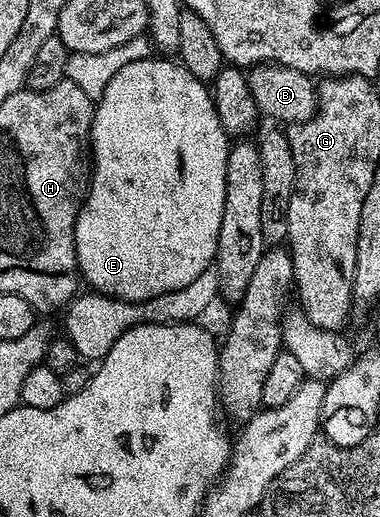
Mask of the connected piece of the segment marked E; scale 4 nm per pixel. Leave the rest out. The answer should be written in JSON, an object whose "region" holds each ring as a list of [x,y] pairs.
{"region":[[[157,58],[139,60],[138,62],[130,62],[130,66],[122,66],[122,70],[118,70],[118,74],[114,74],[114,78],[110,78],[110,86],[106,86],[102,98],[95,101],[96,113],[92,119],[92,130],[90,133],[92,138],[92,178],[88,186],[88,194],[84,198],[84,205],[80,208],[80,213],[78,214],[78,222],[74,226],[76,267],[82,277],[83,283],[85,285],[88,284],[87,287],[91,289],[91,291],[101,292],[104,296],[113,296],[119,300],[129,300],[130,302],[142,302],[150,298],[158,298],[158,294],[170,294],[170,290],[182,290],[182,286],[190,286],[190,282],[194,282],[194,278],[198,278],[198,274],[202,274],[208,268],[213,267],[216,251],[218,250],[218,230],[222,226],[222,206],[226,202],[226,162],[228,161],[230,137],[228,133],[222,130],[222,122],[218,122],[218,110],[212,101],[212,93],[209,85],[205,83],[205,81],[194,78],[194,74],[190,74],[190,70],[175,59],[156,59]]]}

